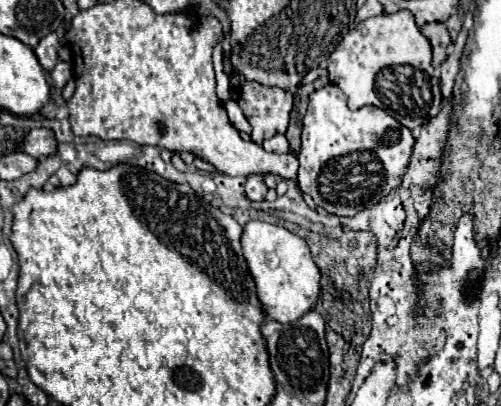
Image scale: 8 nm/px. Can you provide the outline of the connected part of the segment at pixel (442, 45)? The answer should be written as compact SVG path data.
M428 23L422 27L422 33L428 37L428 41L432 43L432 49L434 49L434 59L432 59L432 65L434 67L440 67L442 61L446 59L446 49L450 45L450 35L448 35L448 29L444 23Z

